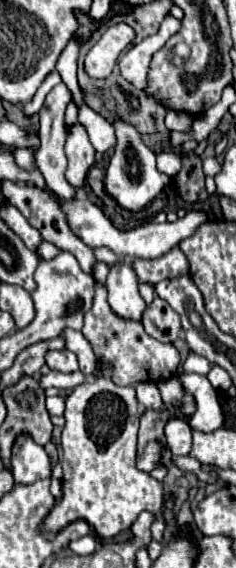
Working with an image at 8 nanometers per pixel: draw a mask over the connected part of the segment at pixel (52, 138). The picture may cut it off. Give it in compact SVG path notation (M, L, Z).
M60 82L58 86L54 86L50 90L50 94L46 96L44 106L42 106L40 114L38 114L40 116L40 142L42 142L42 146L36 152L36 156L34 156L36 158L36 166L42 172L46 184L50 186L50 190L54 190L64 200L72 200L74 194L76 194L76 188L70 186L66 182L66 178L64 178L64 172L66 172L66 154L64 154L66 128L64 128L64 112L66 112L66 106L70 104L70 100L72 100L72 94L70 94L70 90L66 88L64 82Z

